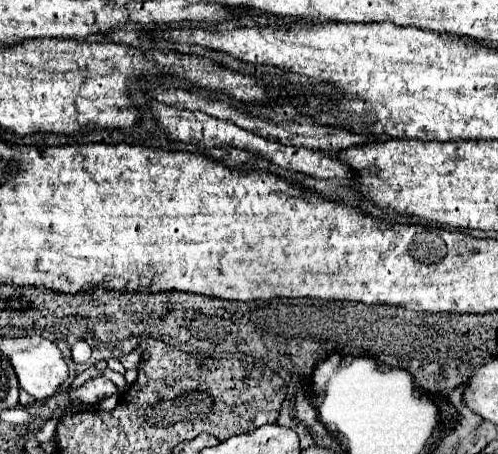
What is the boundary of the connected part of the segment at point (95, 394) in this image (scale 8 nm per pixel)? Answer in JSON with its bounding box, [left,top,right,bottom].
[70,376,118,404]

